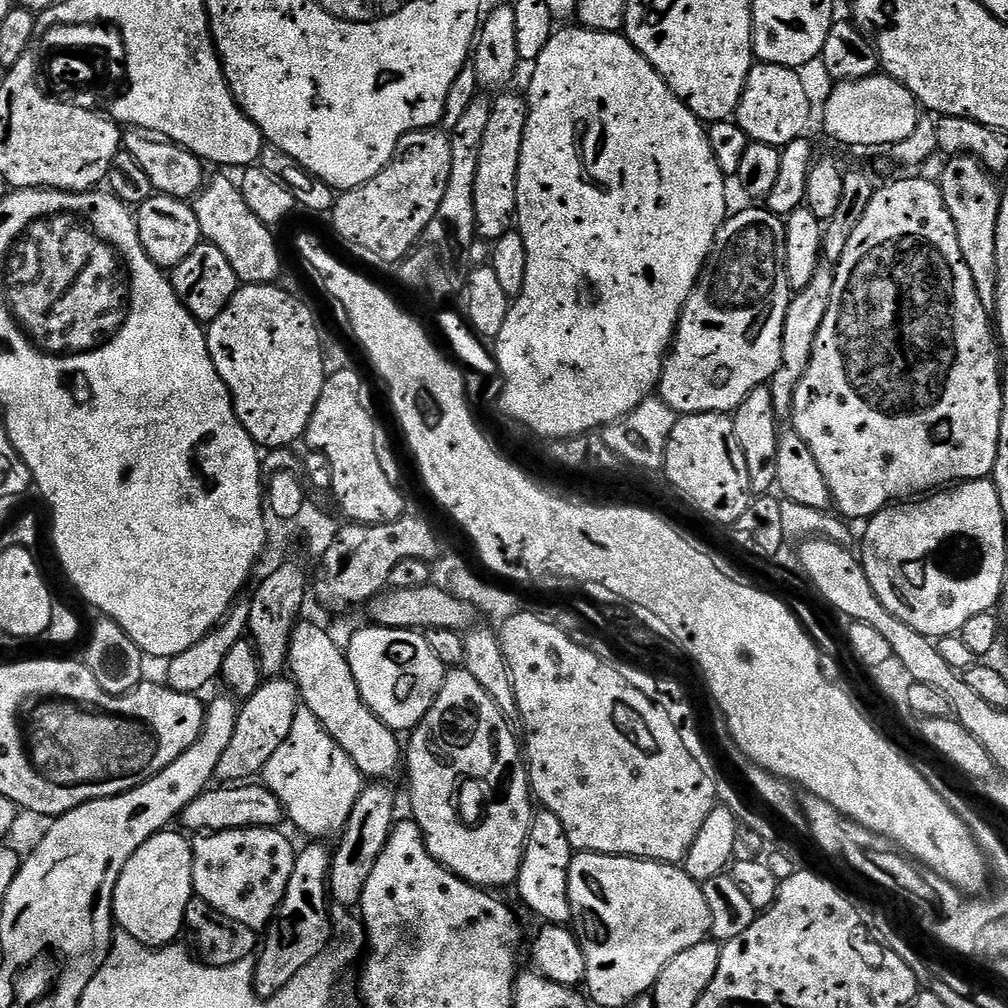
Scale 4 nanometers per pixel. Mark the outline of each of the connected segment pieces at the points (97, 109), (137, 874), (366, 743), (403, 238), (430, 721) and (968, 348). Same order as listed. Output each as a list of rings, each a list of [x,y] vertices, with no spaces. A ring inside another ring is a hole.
[[[43,36],[36,37],[33,40],[33,45],[22,54],[23,59],[32,60],[32,64],[35,64],[35,75],[37,76],[35,89],[40,96],[43,96],[44,100],[52,101],[52,104],[59,104],[63,108],[75,108],[77,111],[98,116],[103,109],[101,92],[105,88],[112,92],[116,88],[116,82],[123,83],[126,78],[126,69],[124,62],[113,64],[110,58],[106,60],[105,54],[98,54],[94,71],[90,71],[89,64],[84,60],[93,56],[89,47],[72,49],[61,44],[50,44]],[[114,66],[118,66],[118,70]]]
[[[165,830],[154,834],[146,842],[142,842],[142,846],[138,846],[138,850],[134,850],[134,858],[130,858],[130,862],[126,862],[126,866],[122,870],[122,874],[118,878],[118,886],[114,890],[114,902],[112,903],[112,914],[115,923],[118,925],[119,931],[130,934],[137,942],[144,944],[148,948],[167,948],[169,944],[175,944],[181,938],[180,931],[183,933],[186,928],[188,919],[188,907],[194,899],[194,889],[192,886],[192,875],[194,874],[194,854],[192,853],[192,840],[189,839],[183,831],[172,832],[173,830]]]
[[[301,619],[292,631],[292,645],[288,651],[287,671],[300,691],[303,707],[308,708],[317,722],[350,756],[354,766],[364,778],[372,782],[384,782],[402,768],[402,740],[366,706],[350,670],[347,651],[336,645],[336,640],[320,624]]]
[[[439,127],[421,128],[418,132],[406,134],[400,139],[400,147],[394,159],[374,178],[370,178],[370,182],[341,191],[337,195],[336,205],[330,213],[332,228],[337,238],[352,251],[353,261],[361,260],[376,268],[384,268],[387,264],[396,266],[417,247],[431,220],[438,214],[438,206],[445,197],[450,179],[451,138],[447,131],[440,131]]]
[[[461,666],[445,671],[444,681],[434,706],[430,706],[430,710],[422,718],[422,722],[411,729],[412,741],[409,744],[407,741],[406,744],[406,772],[408,768],[408,784],[412,787],[411,819],[415,820],[417,826],[422,830],[426,846],[439,864],[443,864],[444,867],[449,868],[456,876],[461,876],[466,882],[485,890],[500,890],[496,888],[504,888],[507,884],[509,886],[515,885],[516,879],[520,877],[520,867],[524,862],[524,847],[528,841],[534,815],[534,807],[532,808],[534,797],[528,783],[528,770],[525,757],[522,755],[522,744],[517,733],[516,736],[512,733],[512,728],[513,725],[510,721],[498,710],[494,698],[490,698],[490,694],[486,694],[486,690],[482,690],[482,686],[478,686],[474,674],[470,674]]]
[[[916,178],[896,180],[885,188],[877,187],[870,206],[866,206],[866,214],[862,214],[862,222],[858,222],[834,271],[834,298],[830,298],[830,310],[826,310],[822,330],[818,330],[810,366],[796,387],[790,423],[818,461],[818,470],[822,470],[822,478],[826,478],[832,491],[835,511],[849,521],[864,522],[893,502],[920,498],[957,482],[991,477],[998,454],[998,426],[1002,422],[1002,348],[994,331],[993,317],[989,309],[982,306],[978,290],[974,290],[974,278],[970,278],[970,266],[966,266],[962,258],[958,230],[954,230],[954,218],[950,218],[950,210],[946,210],[946,202],[942,202],[939,183]]]

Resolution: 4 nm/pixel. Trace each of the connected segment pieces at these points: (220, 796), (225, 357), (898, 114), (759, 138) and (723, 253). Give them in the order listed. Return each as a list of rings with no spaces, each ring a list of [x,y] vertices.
[[[240,782],[235,786],[209,787],[208,791],[194,798],[190,806],[186,806],[182,817],[182,823],[185,824],[183,827],[192,834],[225,832],[235,828],[279,829],[280,823],[284,824],[285,820],[286,815],[282,802],[260,782]]]
[[[246,284],[236,291],[234,298],[226,306],[226,310],[222,310],[222,314],[218,314],[218,318],[214,318],[212,323],[207,325],[206,328],[210,358],[218,370],[220,380],[226,382],[230,402],[236,411],[236,417],[240,419],[242,426],[248,431],[253,442],[264,450],[287,448],[295,445],[295,440],[298,439],[299,436],[301,439],[301,437],[307,433],[308,423],[314,414],[314,406],[318,406],[318,398],[322,394],[322,386],[326,379],[323,370],[322,330],[316,325],[315,314],[312,313],[307,306],[308,304],[305,303],[305,301],[299,300],[290,293],[284,293],[276,284]]]
[[[877,74],[861,80],[842,80],[833,88],[836,89],[829,94],[828,101],[824,104],[824,128],[838,143],[845,144],[848,148],[880,148],[883,144],[891,146],[900,143],[915,133],[915,128],[922,119],[922,108],[917,104],[914,94],[910,94],[906,86],[889,76]]]
[[[753,63],[734,117],[734,122],[747,134],[749,141],[769,144],[782,150],[807,133],[804,131],[812,116],[812,100],[808,97],[808,88],[800,76],[803,75],[795,68]]]
[[[752,207],[756,208],[744,208],[737,216],[736,213],[729,215],[724,225],[720,227],[720,233],[716,236],[716,244],[712,248],[710,270],[705,271],[701,275],[700,281],[696,283],[696,288],[686,302],[684,313],[680,315],[680,325],[676,327],[676,335],[672,341],[670,355],[664,362],[664,369],[660,375],[660,383],[658,385],[659,399],[665,400],[678,414],[690,412],[722,412],[731,414],[748,397],[750,390],[767,385],[771,381],[774,370],[778,370],[778,362],[782,362],[782,326],[786,326],[786,310],[790,306],[794,295],[786,278],[785,221],[768,211],[767,207]]]

